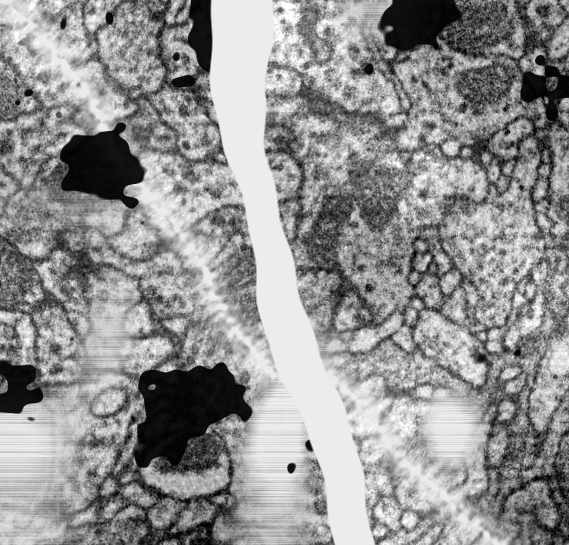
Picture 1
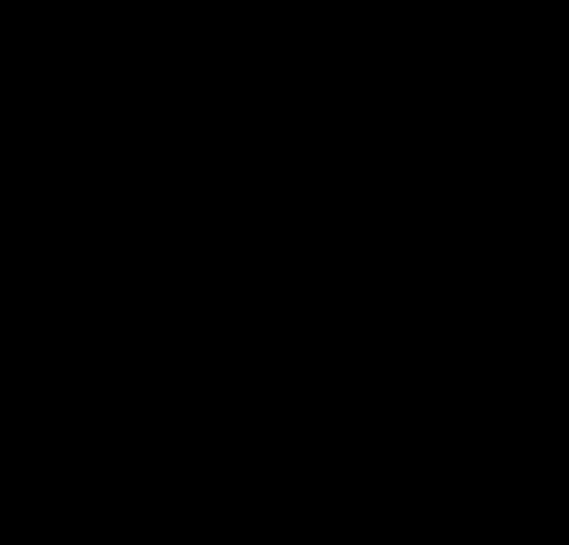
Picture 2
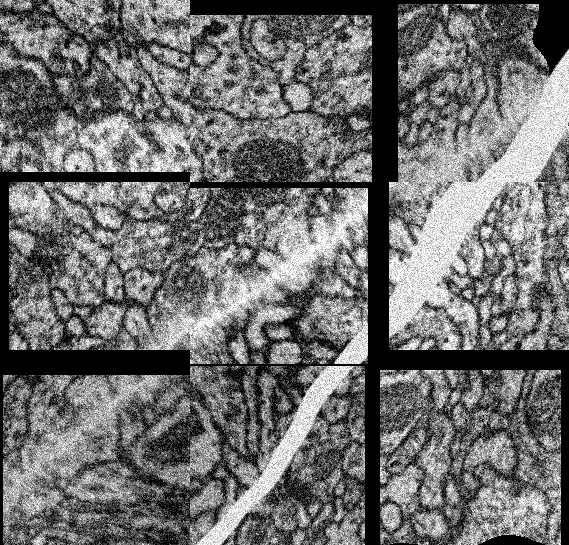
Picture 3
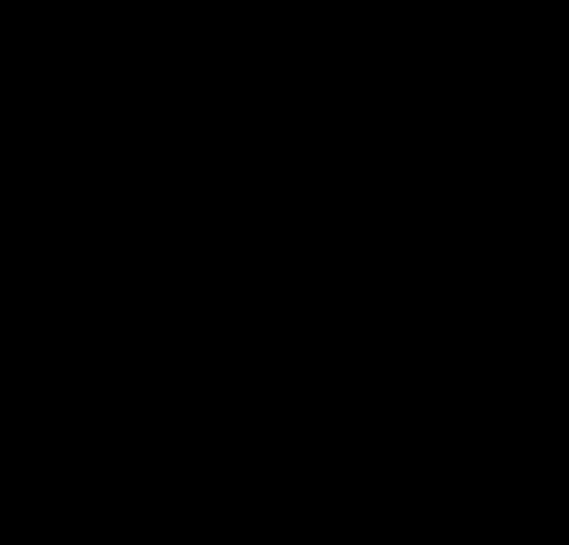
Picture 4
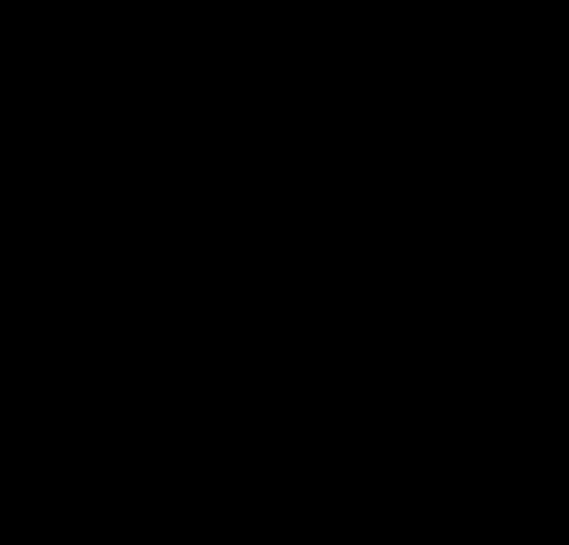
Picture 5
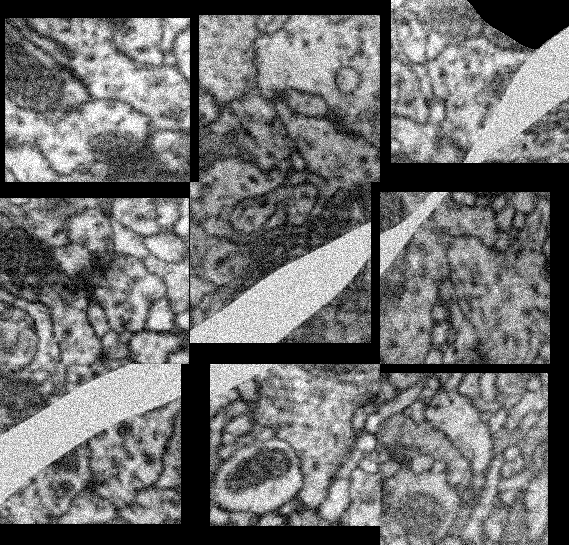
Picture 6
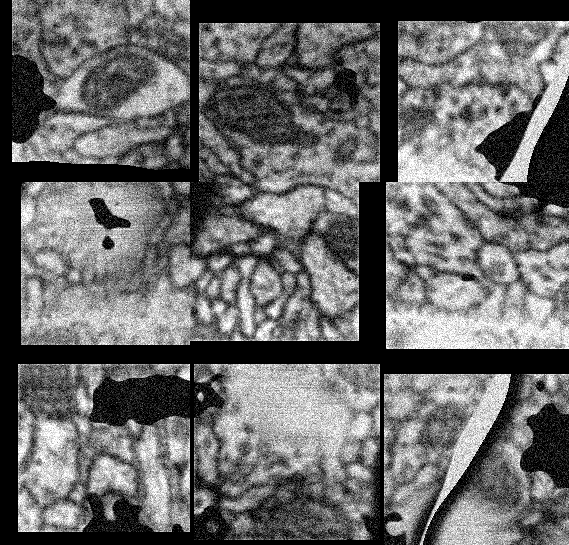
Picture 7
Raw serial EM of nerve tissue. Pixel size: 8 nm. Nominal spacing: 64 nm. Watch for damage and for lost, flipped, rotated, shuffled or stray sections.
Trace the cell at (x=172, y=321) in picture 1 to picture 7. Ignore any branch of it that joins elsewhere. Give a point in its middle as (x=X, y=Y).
(x=545, y=270)

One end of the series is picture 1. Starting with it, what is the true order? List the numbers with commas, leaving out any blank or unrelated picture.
1, 6, 3, 7

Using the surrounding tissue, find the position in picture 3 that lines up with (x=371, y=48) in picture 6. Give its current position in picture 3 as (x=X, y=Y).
(x=220, y=24)

